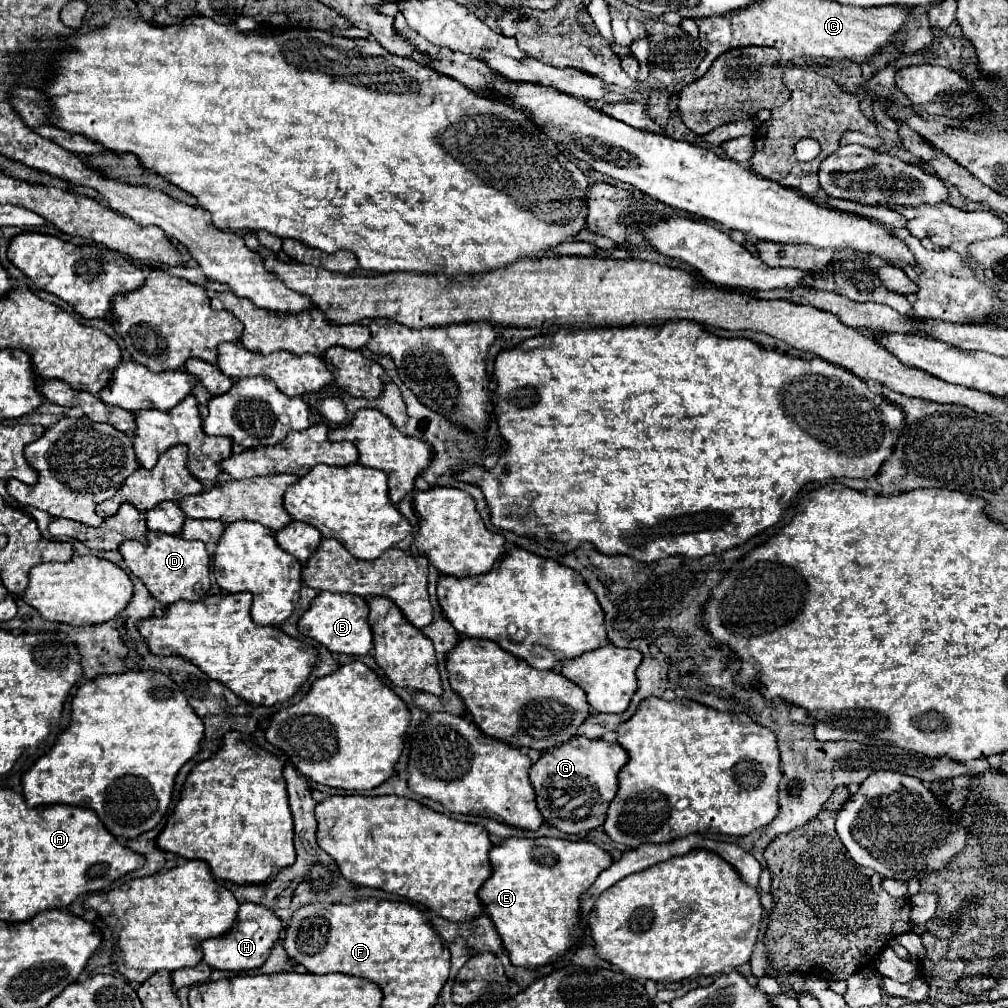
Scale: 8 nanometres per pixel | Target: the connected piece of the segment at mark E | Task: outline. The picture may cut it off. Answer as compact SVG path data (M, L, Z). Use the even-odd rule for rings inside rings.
M505 838L489 852L493 874L483 882L479 896L485 912L491 916L497 932L509 952L513 966L537 970L565 958L567 952L577 952L585 944L585 928L581 922L581 894L597 880L597 876L613 864L609 852L593 842L571 842L559 838Z

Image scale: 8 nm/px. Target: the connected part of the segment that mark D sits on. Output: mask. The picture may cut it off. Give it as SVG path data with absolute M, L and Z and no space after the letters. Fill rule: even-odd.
M149 532L147 544L141 544L137 540L127 540L119 546L119 552L125 558L127 568L143 580L147 590L155 600L161 604L171 604L177 600L201 600L207 596L211 588L209 580L209 566L211 558L203 542L199 540L185 540L181 536L173 534L161 534L161 532Z

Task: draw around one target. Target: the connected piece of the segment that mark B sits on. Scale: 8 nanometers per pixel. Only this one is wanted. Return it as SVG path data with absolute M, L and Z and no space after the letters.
M319 592L311 602L309 610L299 620L299 632L323 644L329 652L337 654L353 654L363 656L369 654L373 648L373 632L367 622L369 604L361 596L353 594L333 594L333 592Z

